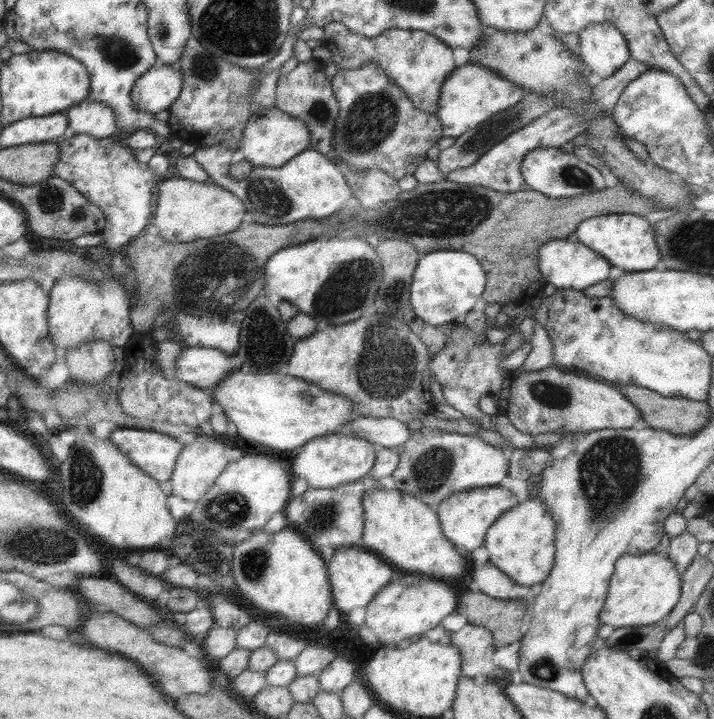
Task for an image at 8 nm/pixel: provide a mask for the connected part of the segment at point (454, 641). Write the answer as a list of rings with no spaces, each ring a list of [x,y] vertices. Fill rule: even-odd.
[[[467,624],[450,633],[446,640],[459,650],[462,676],[473,679],[478,674],[486,674],[492,677],[496,647],[493,645],[493,633],[487,628]]]

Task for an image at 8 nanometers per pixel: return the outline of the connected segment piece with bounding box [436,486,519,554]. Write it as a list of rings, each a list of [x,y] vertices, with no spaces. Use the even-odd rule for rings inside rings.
[[[487,487],[484,489],[473,489],[452,494],[452,497],[442,500],[436,514],[444,536],[455,545],[458,554],[463,551],[472,552],[474,549],[484,545],[486,531],[504,513],[517,506],[517,497],[503,487]]]

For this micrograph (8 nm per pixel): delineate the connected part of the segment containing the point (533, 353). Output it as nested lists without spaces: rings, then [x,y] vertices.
[[[535,322],[533,324],[531,349],[520,366],[521,370],[538,372],[552,367],[554,366],[552,355],[554,355],[552,341],[549,340],[546,328],[539,322]]]

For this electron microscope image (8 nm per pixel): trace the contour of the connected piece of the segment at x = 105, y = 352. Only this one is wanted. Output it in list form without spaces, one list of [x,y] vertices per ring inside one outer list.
[[[95,340],[65,352],[71,381],[92,386],[105,381],[115,365],[115,352],[109,342]]]

